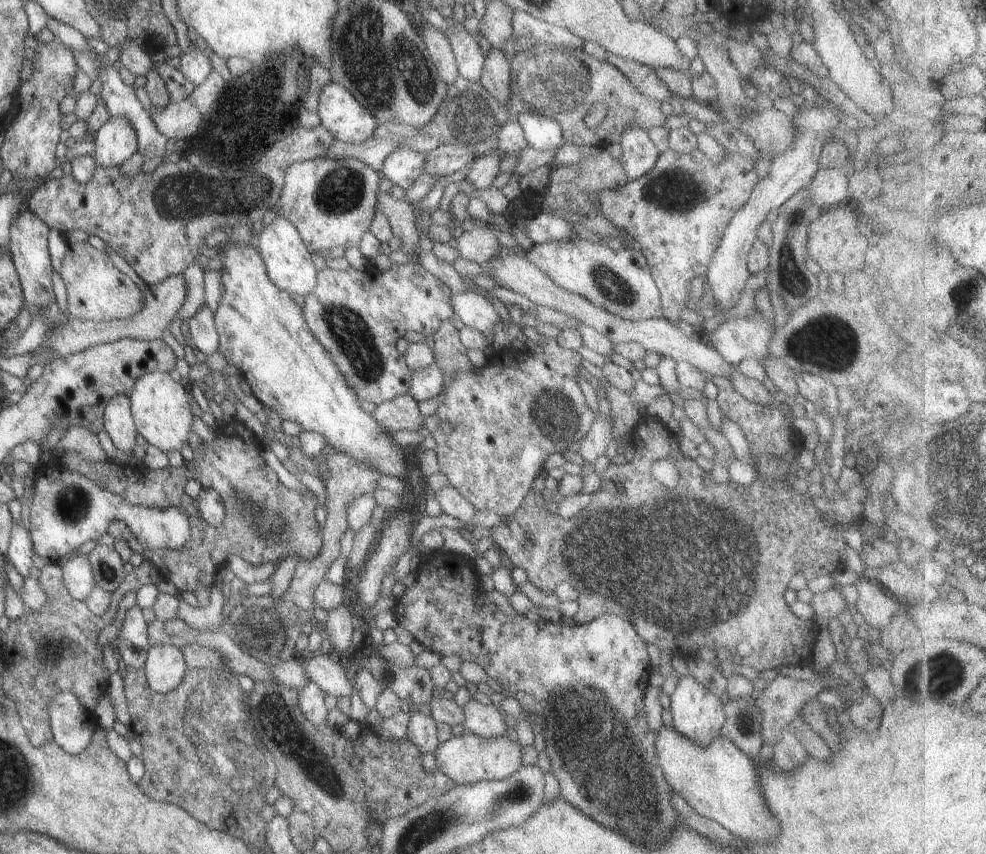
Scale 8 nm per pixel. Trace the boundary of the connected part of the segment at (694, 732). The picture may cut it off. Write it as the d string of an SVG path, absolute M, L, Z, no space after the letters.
M681 675L676 680L676 686L668 695L668 710L671 714L672 728L677 730L681 736L693 740L700 746L707 746L715 736L718 736L724 722L720 698L713 696L709 690L705 690L690 675L688 677Z

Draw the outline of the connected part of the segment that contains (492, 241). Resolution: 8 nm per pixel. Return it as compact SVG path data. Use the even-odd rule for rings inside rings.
M487 225L484 228L463 231L459 238L456 238L455 250L457 257L461 260L482 265L503 252L496 240L497 231Z

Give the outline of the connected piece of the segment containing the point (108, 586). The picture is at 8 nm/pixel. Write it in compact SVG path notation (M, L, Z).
M95 543L95 548L86 555L89 560L94 584L111 593L124 578L123 562L112 546Z

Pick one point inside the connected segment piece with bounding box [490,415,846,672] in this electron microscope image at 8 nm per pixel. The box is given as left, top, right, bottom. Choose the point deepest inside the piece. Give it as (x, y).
(718, 559)

